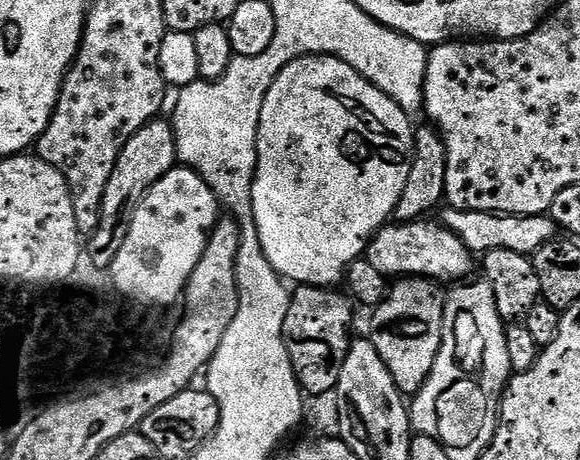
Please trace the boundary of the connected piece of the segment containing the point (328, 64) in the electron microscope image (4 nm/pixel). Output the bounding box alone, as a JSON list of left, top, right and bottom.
[253,56,415,288]

